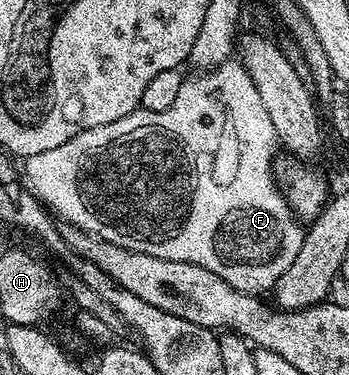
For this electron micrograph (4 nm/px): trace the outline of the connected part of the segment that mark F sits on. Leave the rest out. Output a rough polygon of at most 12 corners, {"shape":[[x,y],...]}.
{"shape":[[241,66],[26,157],[60,221],[270,293],[305,231]]}

